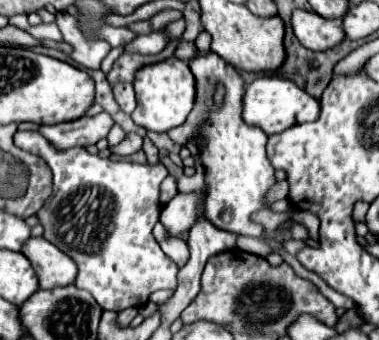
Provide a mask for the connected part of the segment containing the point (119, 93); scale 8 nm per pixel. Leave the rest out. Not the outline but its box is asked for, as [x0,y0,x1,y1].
[112,83,136,115]

